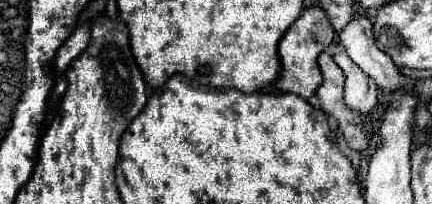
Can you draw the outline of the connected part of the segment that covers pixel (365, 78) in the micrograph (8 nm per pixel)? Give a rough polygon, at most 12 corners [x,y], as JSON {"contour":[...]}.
{"contour":[[336,43],[332,59],[346,75],[344,99],[360,113],[372,111],[378,87]]}

